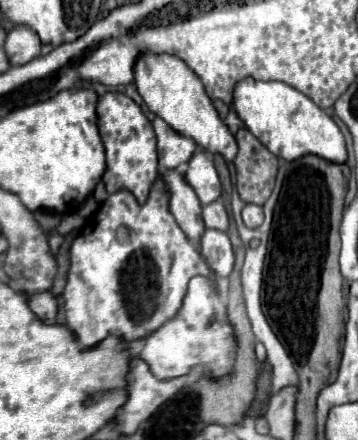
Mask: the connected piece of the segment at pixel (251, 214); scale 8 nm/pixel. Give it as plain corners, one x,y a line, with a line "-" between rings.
246,204
244,210
242,210
242,220
248,228
258,228
264,220
264,214
262,214
262,206
258,204

